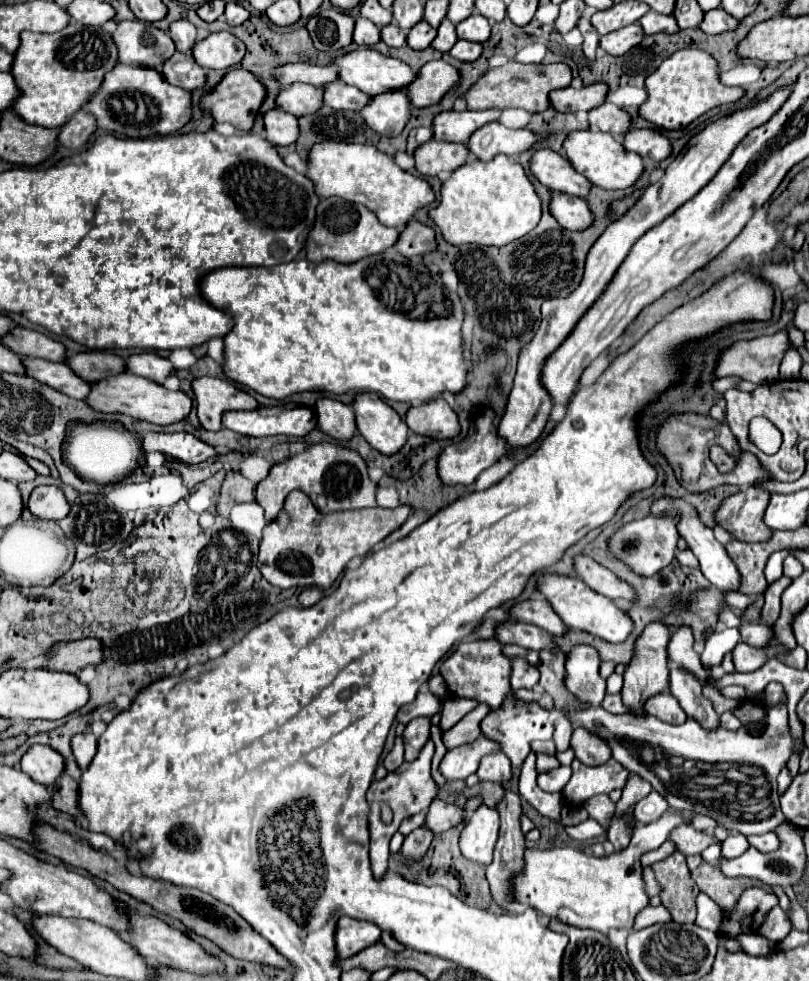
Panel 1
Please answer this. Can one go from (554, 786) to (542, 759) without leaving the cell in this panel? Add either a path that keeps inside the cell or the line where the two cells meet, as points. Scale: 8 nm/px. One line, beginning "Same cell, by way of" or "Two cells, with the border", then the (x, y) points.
Two cells, with the border (538, 773), (554, 770), (555, 768), (558, 768), (560, 765)

